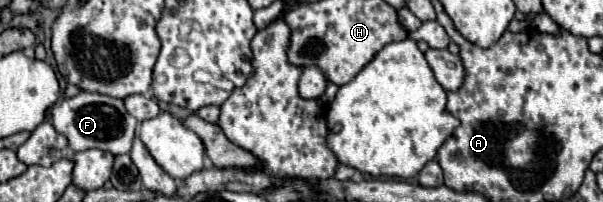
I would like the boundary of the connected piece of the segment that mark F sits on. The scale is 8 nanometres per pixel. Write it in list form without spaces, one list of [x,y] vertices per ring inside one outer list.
[[[78,93],[72,99],[58,101],[52,109],[52,125],[56,131],[68,137],[72,151],[102,149],[112,155],[130,153],[136,135],[138,121],[126,111],[122,99],[114,99],[100,93]]]

